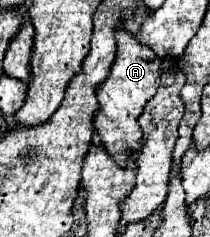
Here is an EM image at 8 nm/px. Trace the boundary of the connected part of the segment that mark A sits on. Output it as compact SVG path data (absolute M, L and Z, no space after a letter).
M119 29L115 37L117 37L117 59L111 67L111 75L97 89L97 99L101 109L95 117L95 129L99 133L105 151L113 157L113 161L117 165L127 167L131 161L135 161L135 155L139 153L141 127L137 119L143 113L145 101L149 101L153 93L157 93L159 89L161 59L147 45L131 37L127 31Z

